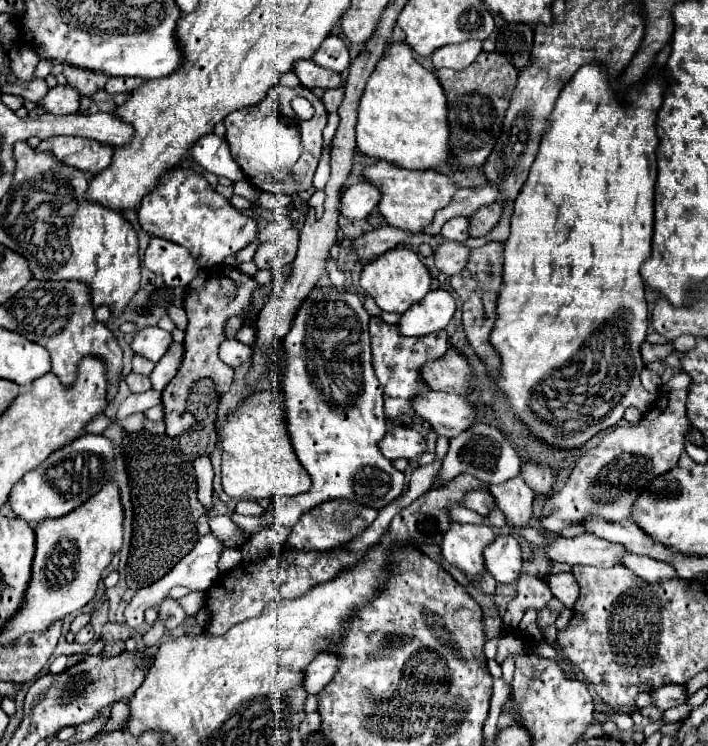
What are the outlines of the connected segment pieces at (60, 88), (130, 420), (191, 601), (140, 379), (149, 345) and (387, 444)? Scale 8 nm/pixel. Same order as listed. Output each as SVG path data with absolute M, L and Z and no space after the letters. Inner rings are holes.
M65 83L65 85L57 85L57 87L49 89L49 93L45 95L45 99L39 105L43 109L47 109L49 113L69 115L69 113L77 113L79 101L81 101L81 93L75 87L71 87L69 83Z
M135 413L124 419L115 419L113 422L122 426L129 432L142 433L145 430L144 418L145 416L143 413Z
M201 591L189 593L187 597L179 599L179 603L183 605L183 609L185 609L187 615L195 615L195 613L205 605L205 593L201 593Z
M129 373L127 375L127 385L133 393L143 393L143 391L149 391L151 389L151 379L147 375L139 375L139 373Z
M145 327L135 335L131 349L157 363L165 355L165 351L169 349L171 341L173 339L171 339L169 331L165 331L161 327Z
M397 425L395 429L387 431L385 439L381 441L381 453L389 459L417 459L427 451L427 441L425 435L411 427L401 427Z

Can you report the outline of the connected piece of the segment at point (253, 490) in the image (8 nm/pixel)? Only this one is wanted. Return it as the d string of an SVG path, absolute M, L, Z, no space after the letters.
M257 391L249 399L243 399L237 409L227 417L223 423L223 491L229 497L237 499L275 499L281 495L299 495L309 491L311 477L305 471L305 467L297 461L297 455L293 453L293 445L289 439L287 423L285 419L285 401L279 391Z

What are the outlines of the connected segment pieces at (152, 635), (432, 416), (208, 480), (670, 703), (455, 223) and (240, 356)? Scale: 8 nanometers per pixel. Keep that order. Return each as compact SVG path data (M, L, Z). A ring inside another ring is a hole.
M155 621L153 627L143 635L143 639L145 639L145 647L153 647L163 635L165 635L165 625L161 625L161 621Z
M429 391L425 395L419 395L413 407L421 419L429 421L439 435L445 435L449 439L461 435L477 421L475 405L469 405L469 401L461 395Z
M207 455L193 457L191 465L195 469L197 485L199 485L199 501L205 505L205 509L211 509L211 495L213 495L213 467Z
M663 685L661 689L655 689L653 695L655 695L655 705L663 711L677 707L689 699L685 685Z
M455 217L455 219L449 219L443 229L443 239L453 239L453 241L465 241L469 239L469 217Z
M227 339L219 347L219 357L221 357L221 361L225 361L231 367L239 367L245 361L251 359L251 347L245 345L245 343L241 343L241 341Z

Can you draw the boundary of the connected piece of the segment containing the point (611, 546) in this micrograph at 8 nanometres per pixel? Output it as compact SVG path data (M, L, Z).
M589 533L573 537L573 539L559 537L553 543L549 543L545 551L549 559L559 561L559 563L593 565L593 567L603 567L603 569L619 565L623 557L629 553L623 545L593 537Z

